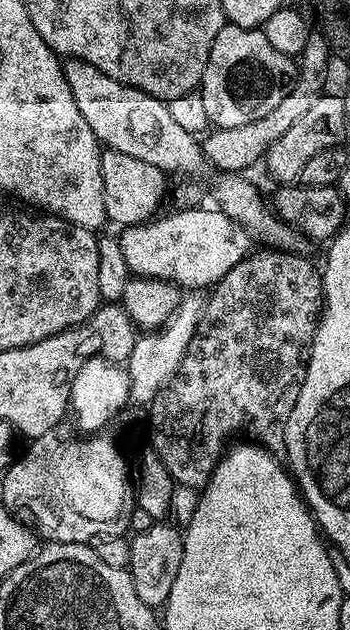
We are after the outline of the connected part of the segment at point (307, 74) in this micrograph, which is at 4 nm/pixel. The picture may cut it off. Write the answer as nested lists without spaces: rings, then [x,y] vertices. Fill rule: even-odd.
[[[311,30],[296,67],[294,88],[284,97],[284,101],[280,101],[276,109],[268,111],[264,117],[248,125],[240,125],[236,129],[219,127],[211,130],[201,140],[202,152],[206,154],[207,164],[211,168],[215,167],[213,170],[218,173],[224,171],[246,173],[249,172],[248,169],[253,163],[261,164],[271,145],[280,141],[280,137],[284,137],[284,133],[288,133],[288,129],[292,129],[295,121],[327,90],[326,78],[330,75],[330,61],[332,61],[331,49],[325,37],[320,30]]]

